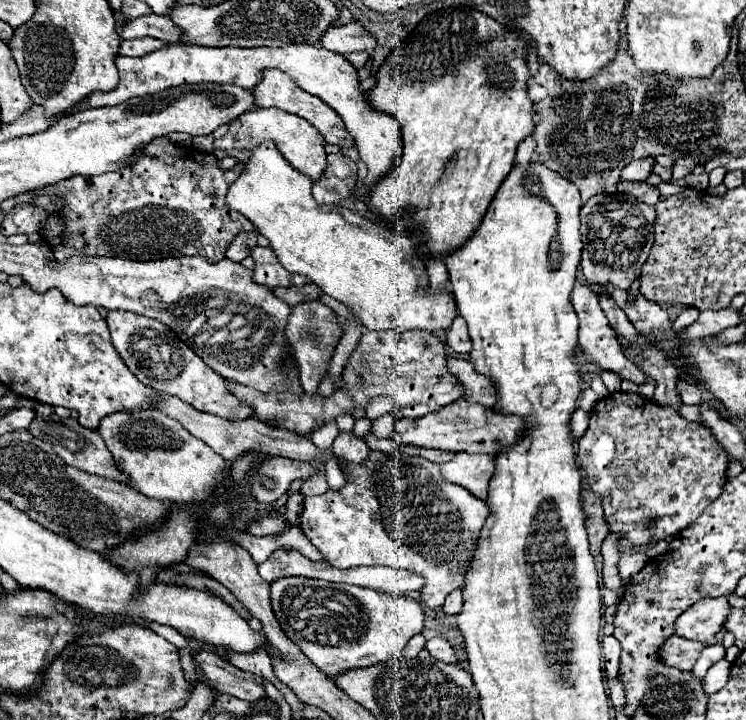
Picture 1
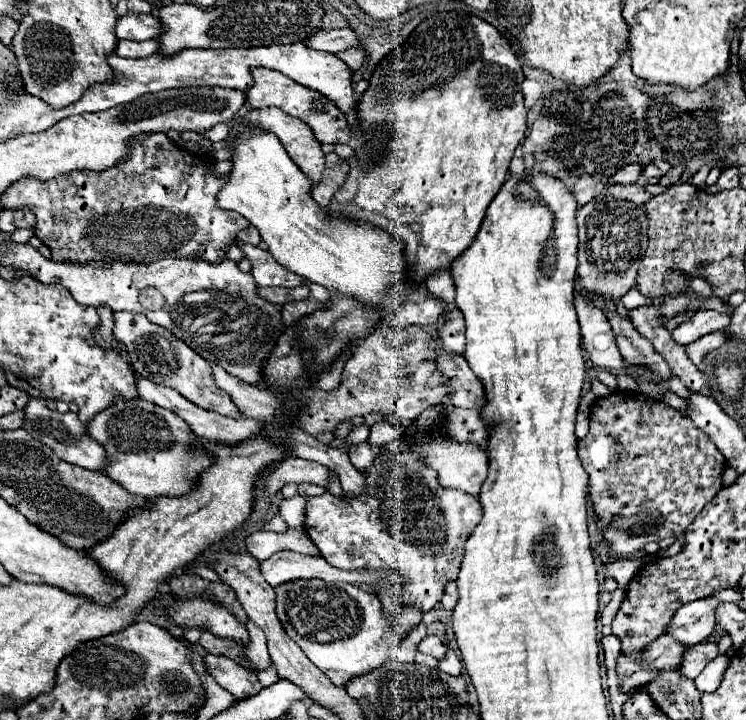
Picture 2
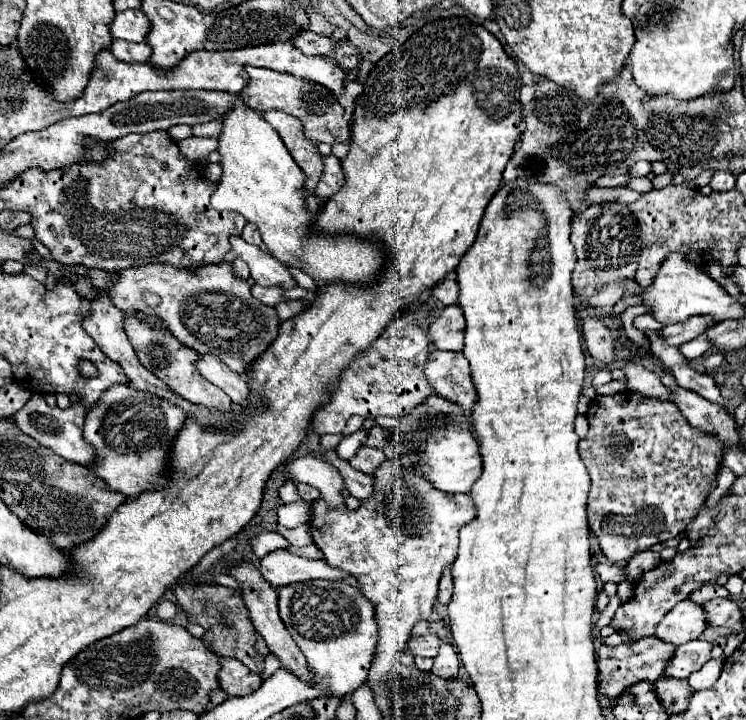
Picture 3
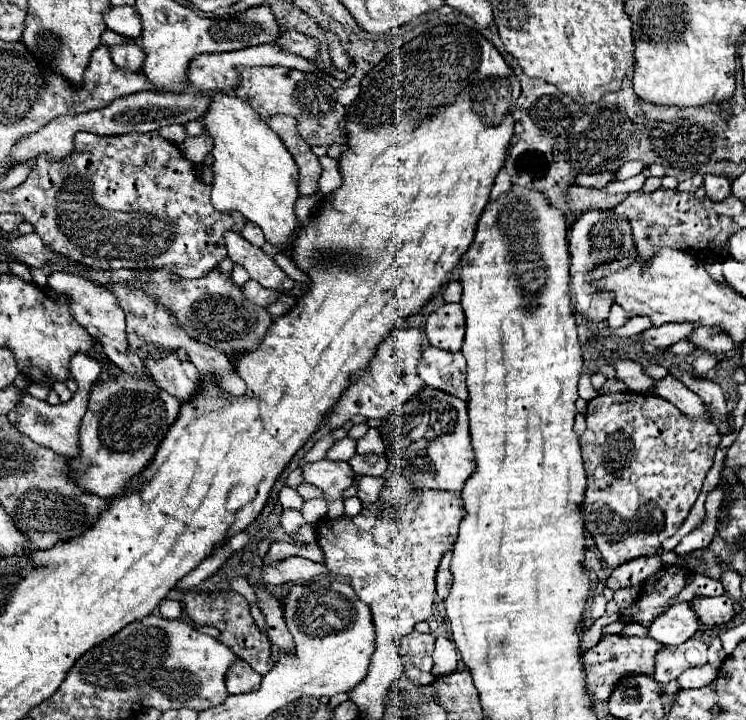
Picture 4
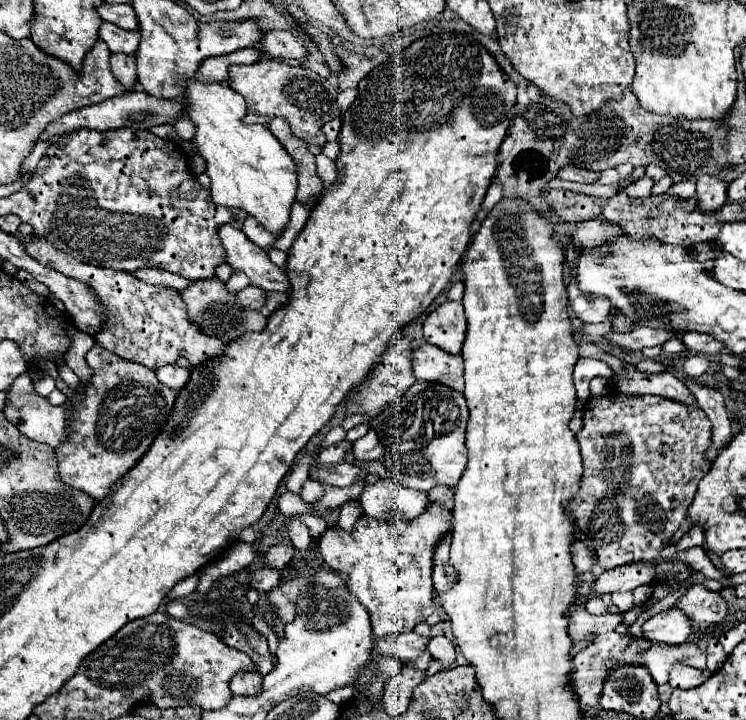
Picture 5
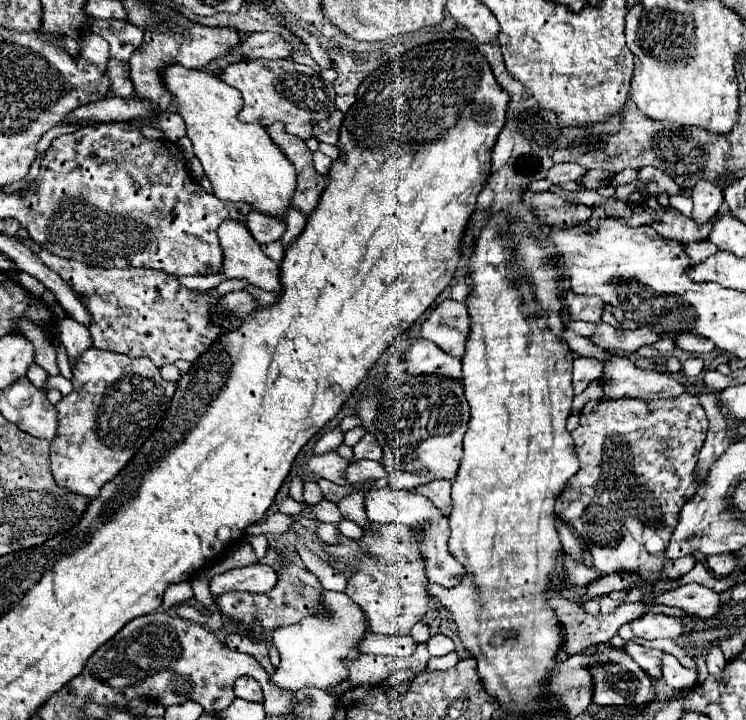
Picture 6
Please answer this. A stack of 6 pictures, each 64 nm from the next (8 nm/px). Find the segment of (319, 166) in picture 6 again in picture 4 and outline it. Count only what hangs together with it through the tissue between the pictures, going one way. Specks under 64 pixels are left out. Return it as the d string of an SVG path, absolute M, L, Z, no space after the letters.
M322 156L320 166L322 166L322 176L320 176L320 182L318 182L320 192L330 194L342 184L342 178L340 178L340 172L338 172L338 162L328 158L328 156Z

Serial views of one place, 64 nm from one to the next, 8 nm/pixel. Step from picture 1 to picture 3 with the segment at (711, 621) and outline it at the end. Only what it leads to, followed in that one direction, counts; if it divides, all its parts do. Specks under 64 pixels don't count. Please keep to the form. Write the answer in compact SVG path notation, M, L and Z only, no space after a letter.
M682 600L656 626L656 638L680 646L686 644L688 640L698 638L704 628L706 628L706 616L702 612L702 606L690 600Z

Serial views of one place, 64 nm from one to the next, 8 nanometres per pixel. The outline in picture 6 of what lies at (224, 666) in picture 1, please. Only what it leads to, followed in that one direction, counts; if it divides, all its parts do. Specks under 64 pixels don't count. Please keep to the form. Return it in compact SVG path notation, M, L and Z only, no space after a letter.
M242 676L234 682L234 694L238 698L244 698L244 700L252 700L252 702L262 702L262 690L260 690L260 684L254 680L254 678L248 678L248 676Z

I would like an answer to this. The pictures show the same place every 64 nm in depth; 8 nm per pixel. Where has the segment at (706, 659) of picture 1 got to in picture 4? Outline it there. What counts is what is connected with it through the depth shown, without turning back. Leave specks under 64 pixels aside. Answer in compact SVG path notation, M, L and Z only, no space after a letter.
M690 638L680 646L662 646L660 652L656 652L656 668L654 668L654 680L664 686L686 668L701 667L706 664L706 650L708 646L698 640Z

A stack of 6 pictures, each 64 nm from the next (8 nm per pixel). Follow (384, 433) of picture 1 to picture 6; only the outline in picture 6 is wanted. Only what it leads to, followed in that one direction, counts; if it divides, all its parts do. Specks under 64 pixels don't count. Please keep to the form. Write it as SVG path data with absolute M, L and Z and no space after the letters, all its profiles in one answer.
M366 434L354 448L354 456L352 456L352 462L358 462L358 460L382 460L382 448L378 444L378 440L372 436L372 434Z

